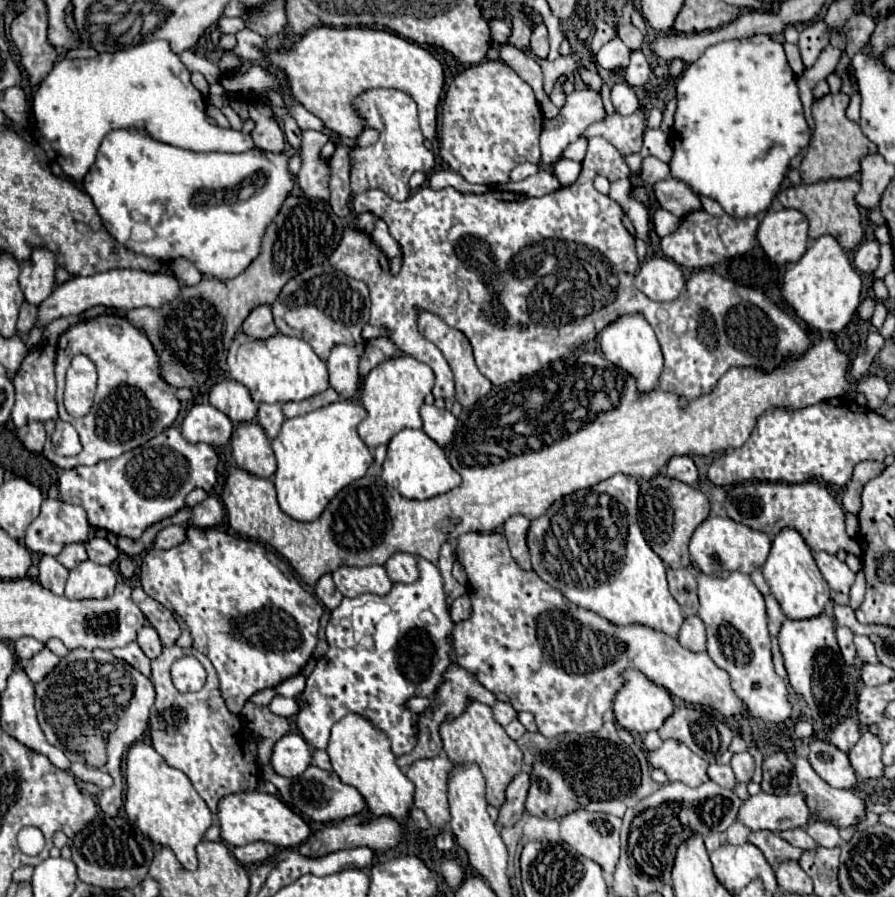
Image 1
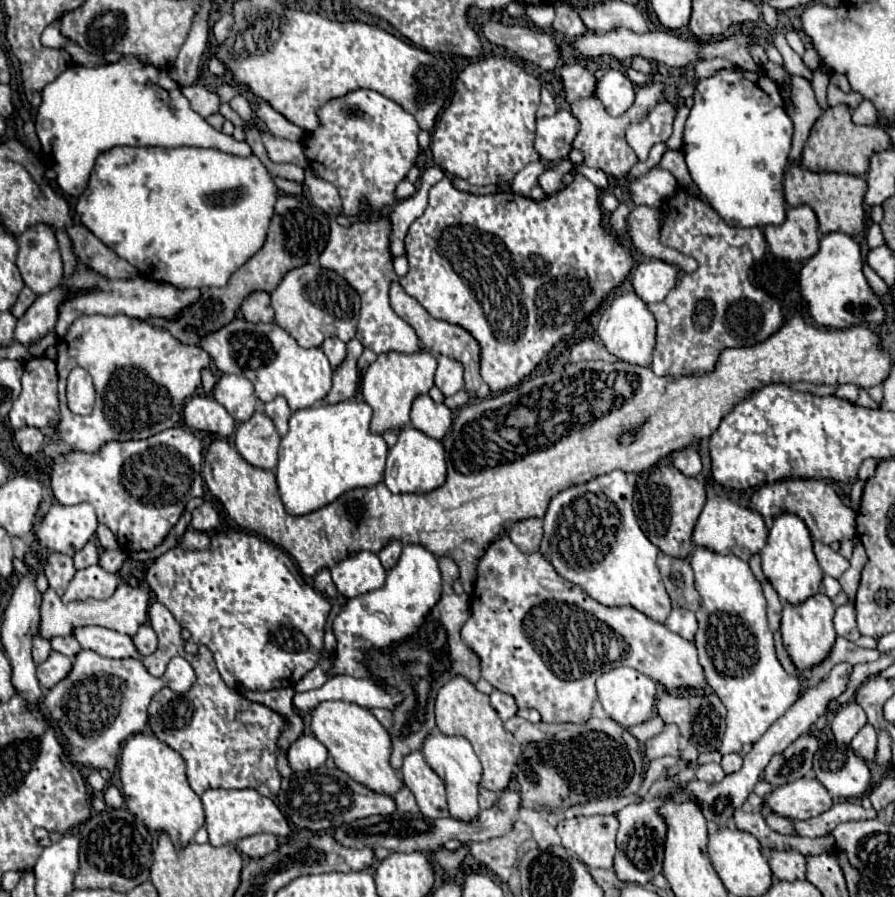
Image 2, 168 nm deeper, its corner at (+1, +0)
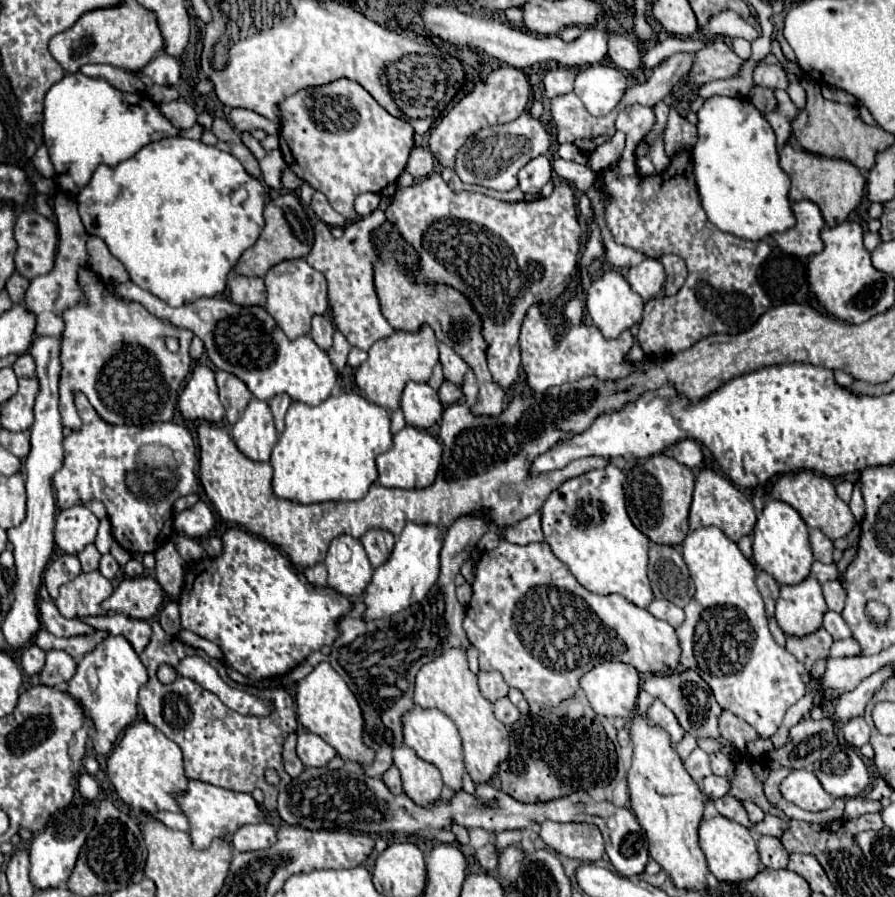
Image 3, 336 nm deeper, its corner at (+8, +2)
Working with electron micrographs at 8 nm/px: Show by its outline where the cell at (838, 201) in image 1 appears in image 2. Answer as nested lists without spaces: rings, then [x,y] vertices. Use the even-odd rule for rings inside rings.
[[[792,163],[784,175],[784,197],[792,207],[808,205],[814,209],[818,217],[820,233],[840,231],[850,237],[856,237],[864,229],[864,209],[862,199],[866,193],[864,177],[856,175],[840,175],[840,173],[812,173],[804,169],[800,163]]]

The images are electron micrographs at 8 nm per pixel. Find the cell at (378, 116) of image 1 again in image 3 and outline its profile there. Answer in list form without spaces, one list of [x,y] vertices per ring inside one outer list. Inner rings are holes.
[[[345,77],[331,81],[327,85],[297,91],[295,95],[279,103],[279,113],[281,113],[279,149],[285,157],[285,163],[299,179],[309,183],[313,189],[321,191],[331,203],[331,207],[349,221],[357,219],[353,211],[357,195],[381,193],[385,187],[397,183],[413,149],[413,135],[415,135],[413,127],[403,119],[389,115],[359,83]]]

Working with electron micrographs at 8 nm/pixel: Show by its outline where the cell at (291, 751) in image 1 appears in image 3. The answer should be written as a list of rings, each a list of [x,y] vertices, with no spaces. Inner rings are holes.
[[[305,731],[297,737],[297,755],[305,767],[325,767],[337,755],[337,751],[319,735]]]

